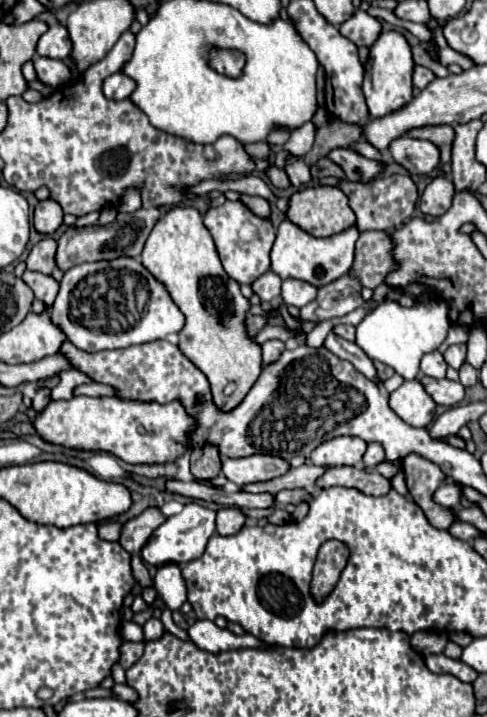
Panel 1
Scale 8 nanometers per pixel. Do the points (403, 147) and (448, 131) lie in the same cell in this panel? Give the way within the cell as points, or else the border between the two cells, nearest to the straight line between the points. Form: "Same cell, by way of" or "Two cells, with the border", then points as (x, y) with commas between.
Two cells, with the border (411, 137), (417, 139), (426, 139), (430, 142), (433, 142), (440, 149), (441, 166)

